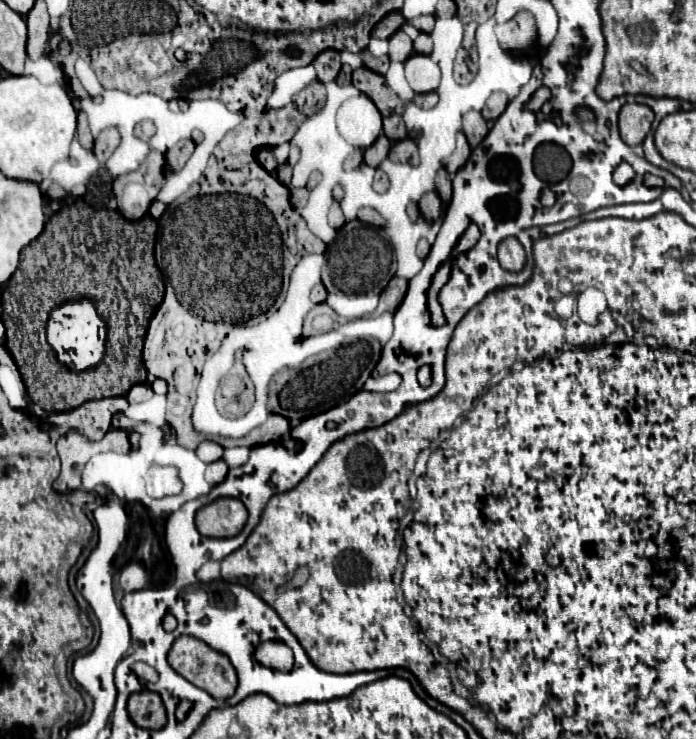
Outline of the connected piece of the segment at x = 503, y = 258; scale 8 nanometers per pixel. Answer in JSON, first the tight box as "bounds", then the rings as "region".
{"bounds":[498,238,526,272],"region":[[[508,238],[498,246],[500,266],[508,272],[520,272],[526,264],[526,252],[516,238]]]}

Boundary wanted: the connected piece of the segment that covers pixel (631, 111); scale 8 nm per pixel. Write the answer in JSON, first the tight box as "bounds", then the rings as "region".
{"bounds":[618,102,654,146],"region":[[[636,102],[624,104],[620,110],[620,118],[618,118],[622,140],[628,146],[642,144],[646,134],[652,128],[652,122],[654,122],[654,112],[648,106],[636,104]]]}

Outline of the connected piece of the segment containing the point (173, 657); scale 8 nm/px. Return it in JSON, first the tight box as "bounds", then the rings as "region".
{"bounds":[168,636,236,700],"region":[[[178,636],[168,652],[168,664],[180,674],[184,676],[188,682],[192,682],[194,686],[206,690],[210,696],[214,696],[216,700],[228,700],[234,690],[236,690],[236,670],[230,662],[230,658],[222,652],[212,650],[208,644],[204,644],[198,638],[192,636]]]}

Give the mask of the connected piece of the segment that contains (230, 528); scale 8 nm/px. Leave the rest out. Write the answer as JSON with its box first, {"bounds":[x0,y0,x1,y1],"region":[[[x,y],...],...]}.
{"bounds":[196,498,248,538],"region":[[[218,498],[196,514],[196,528],[202,536],[234,538],[240,534],[248,518],[246,506],[236,498]]]}

